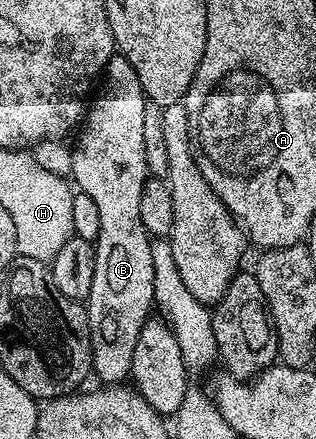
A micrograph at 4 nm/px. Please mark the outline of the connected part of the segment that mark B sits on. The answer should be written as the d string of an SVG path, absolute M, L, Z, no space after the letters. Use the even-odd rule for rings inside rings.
M118 53L112 55L111 60L107 62L98 91L90 100L85 118L78 128L79 140L73 143L70 178L78 190L93 197L101 216L101 233L94 242L93 285L85 301L91 334L93 375L94 378L99 378L100 384L119 385L130 376L133 349L137 349L137 337L141 337L141 329L152 316L155 307L153 260L150 253L152 236L148 235L145 225L141 225L141 189L145 189L145 181L149 177L145 165L143 128L145 105L149 100L141 89L141 81L137 81L133 65L129 65L127 58Z

